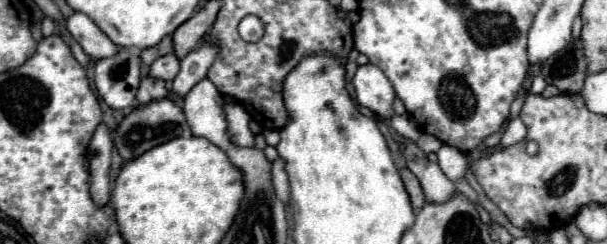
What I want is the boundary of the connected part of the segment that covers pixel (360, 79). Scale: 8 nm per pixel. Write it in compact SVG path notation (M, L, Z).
M371 63L361 65L353 77L353 87L359 105L371 109L383 119L389 119L393 115L395 91L379 67Z

